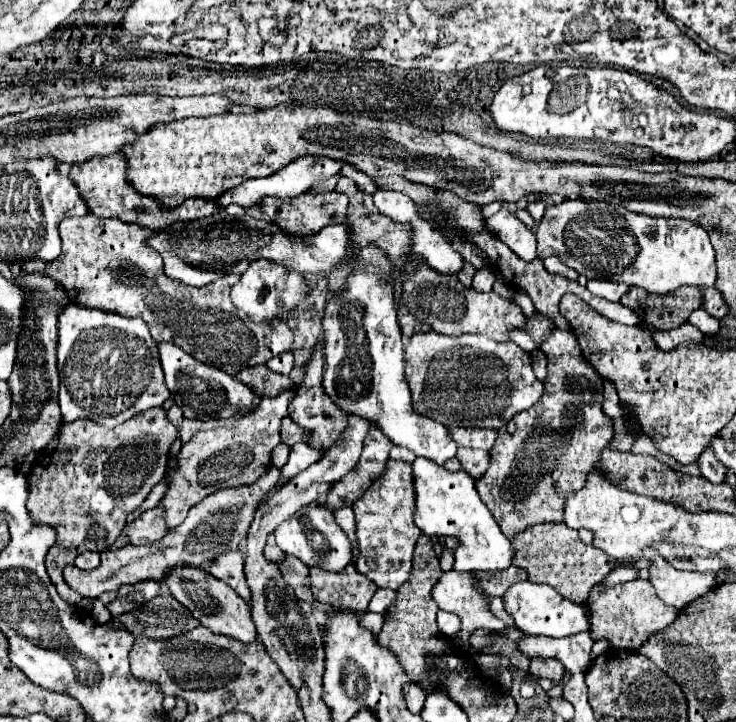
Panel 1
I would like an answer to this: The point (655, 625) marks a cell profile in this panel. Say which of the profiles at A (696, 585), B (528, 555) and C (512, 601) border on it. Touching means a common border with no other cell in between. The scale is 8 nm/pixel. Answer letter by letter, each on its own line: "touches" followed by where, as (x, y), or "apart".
A: touches (662, 599)
B: touches (592, 589)
C: touches (588, 619)

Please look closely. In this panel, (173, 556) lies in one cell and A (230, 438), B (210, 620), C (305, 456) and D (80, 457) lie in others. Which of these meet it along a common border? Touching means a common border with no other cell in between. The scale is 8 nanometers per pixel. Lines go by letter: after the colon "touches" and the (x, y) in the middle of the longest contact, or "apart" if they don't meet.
A: touches (220, 489)
B: touches (179, 566)
C: touches (280, 476)
D: touches (78, 592)

